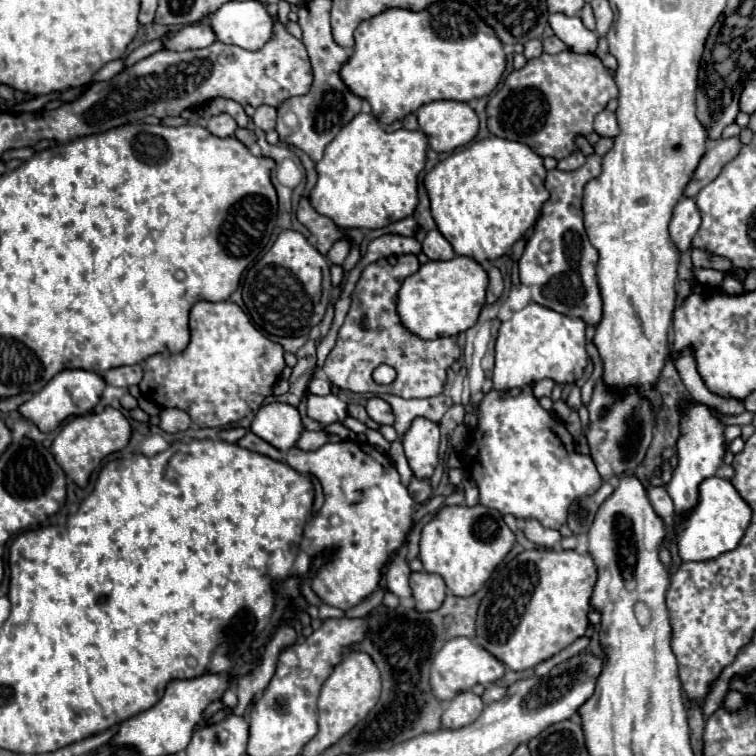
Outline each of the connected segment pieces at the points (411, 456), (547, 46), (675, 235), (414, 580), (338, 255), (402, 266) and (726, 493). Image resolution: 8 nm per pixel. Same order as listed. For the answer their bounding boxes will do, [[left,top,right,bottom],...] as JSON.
[[403,417,439,477],[543,35,567,53],[669,197,701,251],[409,571,447,611],[327,239,351,265],[323,255,461,399],[675,475,751,561]]

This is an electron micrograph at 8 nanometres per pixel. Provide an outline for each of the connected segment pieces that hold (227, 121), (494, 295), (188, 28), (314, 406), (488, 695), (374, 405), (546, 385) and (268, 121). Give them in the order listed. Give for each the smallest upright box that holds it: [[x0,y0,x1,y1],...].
[[207,115,237,137],[487,267,503,305],[165,23,217,51],[307,395,347,425],[481,685,505,705],[365,397,395,425],[531,379,553,399],[253,105,277,133]]

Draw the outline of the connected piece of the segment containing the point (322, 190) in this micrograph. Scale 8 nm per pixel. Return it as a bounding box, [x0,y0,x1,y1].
[309,113,427,229]

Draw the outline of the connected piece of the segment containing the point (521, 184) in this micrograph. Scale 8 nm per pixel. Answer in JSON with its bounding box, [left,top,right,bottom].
[423,137,549,263]

